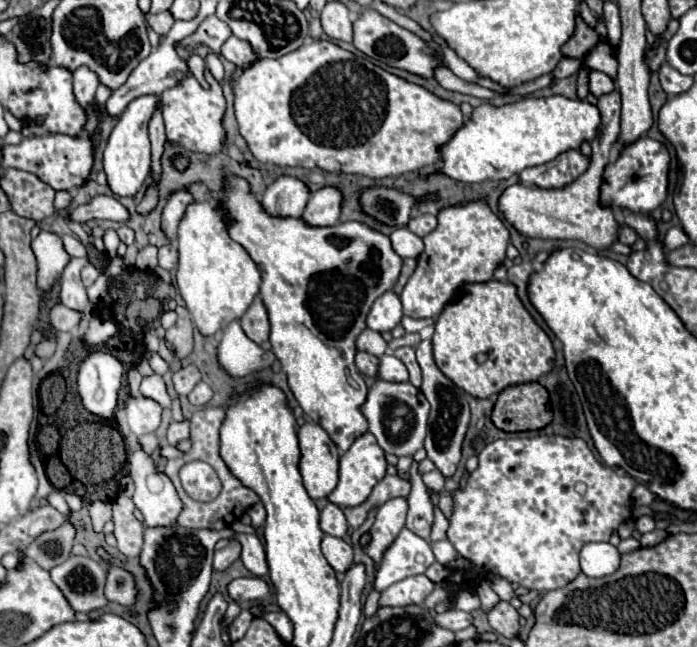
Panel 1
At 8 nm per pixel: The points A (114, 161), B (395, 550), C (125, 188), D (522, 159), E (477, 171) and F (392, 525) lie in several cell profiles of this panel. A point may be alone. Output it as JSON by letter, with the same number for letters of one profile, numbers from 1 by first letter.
{"A":1,"B":2,"C":1,"D":3,"E":3,"F":4}

